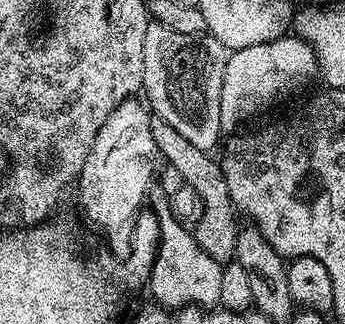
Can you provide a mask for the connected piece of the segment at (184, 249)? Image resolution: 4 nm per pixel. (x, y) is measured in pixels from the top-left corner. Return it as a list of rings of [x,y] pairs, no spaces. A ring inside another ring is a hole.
[[[156,192],[151,195],[150,209],[156,215],[157,224],[160,226],[156,259],[152,262],[152,268],[148,271],[146,279],[146,287],[148,286],[149,292],[152,293],[151,301],[165,308],[219,307],[224,266],[206,256],[206,252],[202,252],[195,233],[172,215],[163,194]]]

